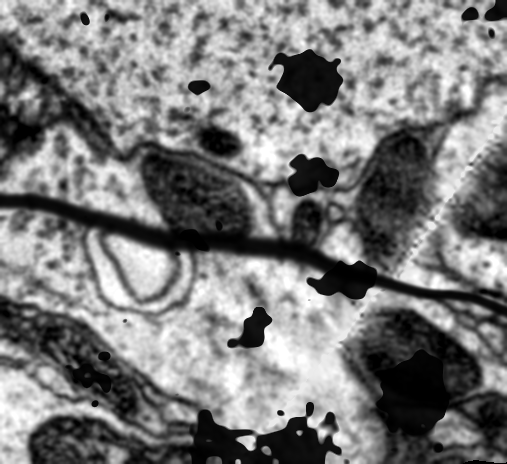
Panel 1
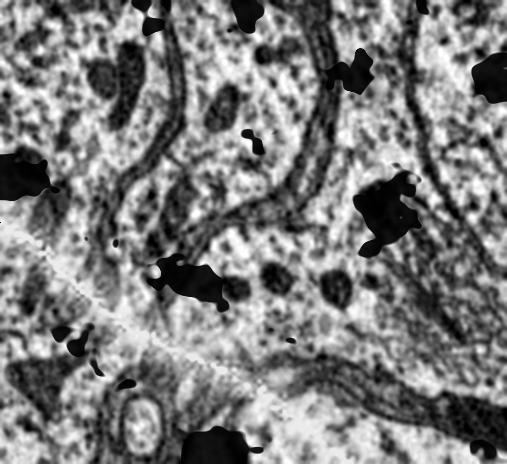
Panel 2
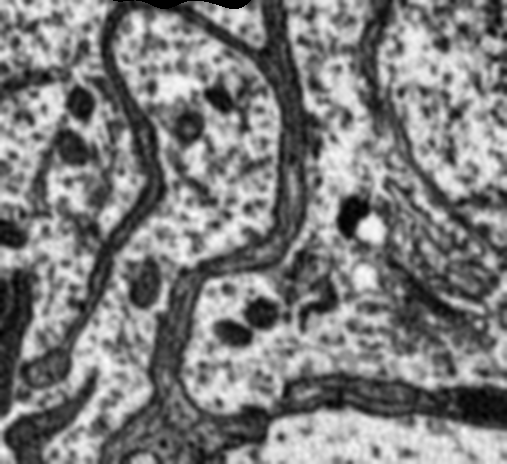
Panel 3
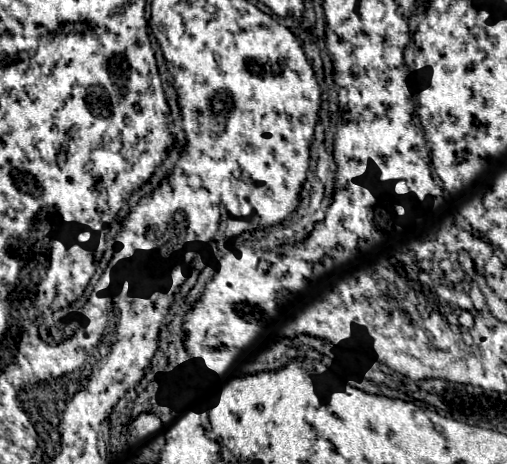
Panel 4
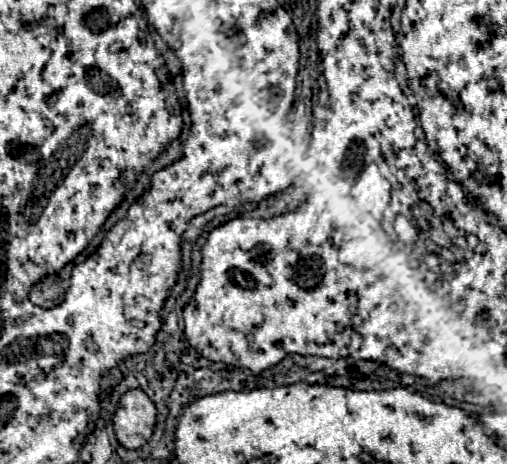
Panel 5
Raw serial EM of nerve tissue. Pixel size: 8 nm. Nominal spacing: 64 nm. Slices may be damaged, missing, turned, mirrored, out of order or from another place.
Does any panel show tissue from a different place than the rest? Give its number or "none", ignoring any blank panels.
1

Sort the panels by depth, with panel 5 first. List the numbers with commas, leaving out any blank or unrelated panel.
5, 3, 4, 2

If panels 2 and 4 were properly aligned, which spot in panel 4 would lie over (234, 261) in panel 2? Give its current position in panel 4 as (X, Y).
(240, 283)

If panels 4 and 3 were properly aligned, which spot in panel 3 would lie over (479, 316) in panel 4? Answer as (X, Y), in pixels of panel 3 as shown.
(491, 325)

